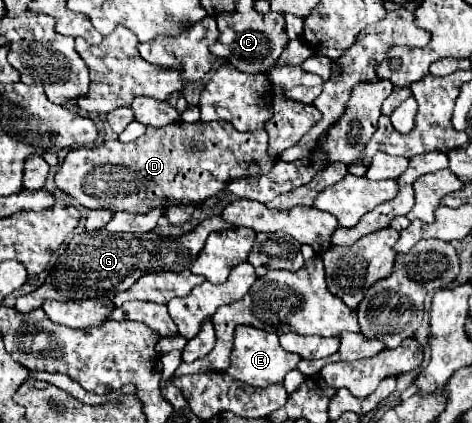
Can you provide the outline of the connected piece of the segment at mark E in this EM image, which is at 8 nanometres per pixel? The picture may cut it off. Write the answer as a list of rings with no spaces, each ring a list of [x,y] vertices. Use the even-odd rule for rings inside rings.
[[[237,326],[235,330],[235,346],[231,352],[231,366],[225,370],[231,378],[245,382],[249,386],[271,386],[271,384],[283,384],[283,378],[289,370],[297,368],[299,358],[293,352],[287,352],[281,348],[277,334],[257,330],[253,326]]]

